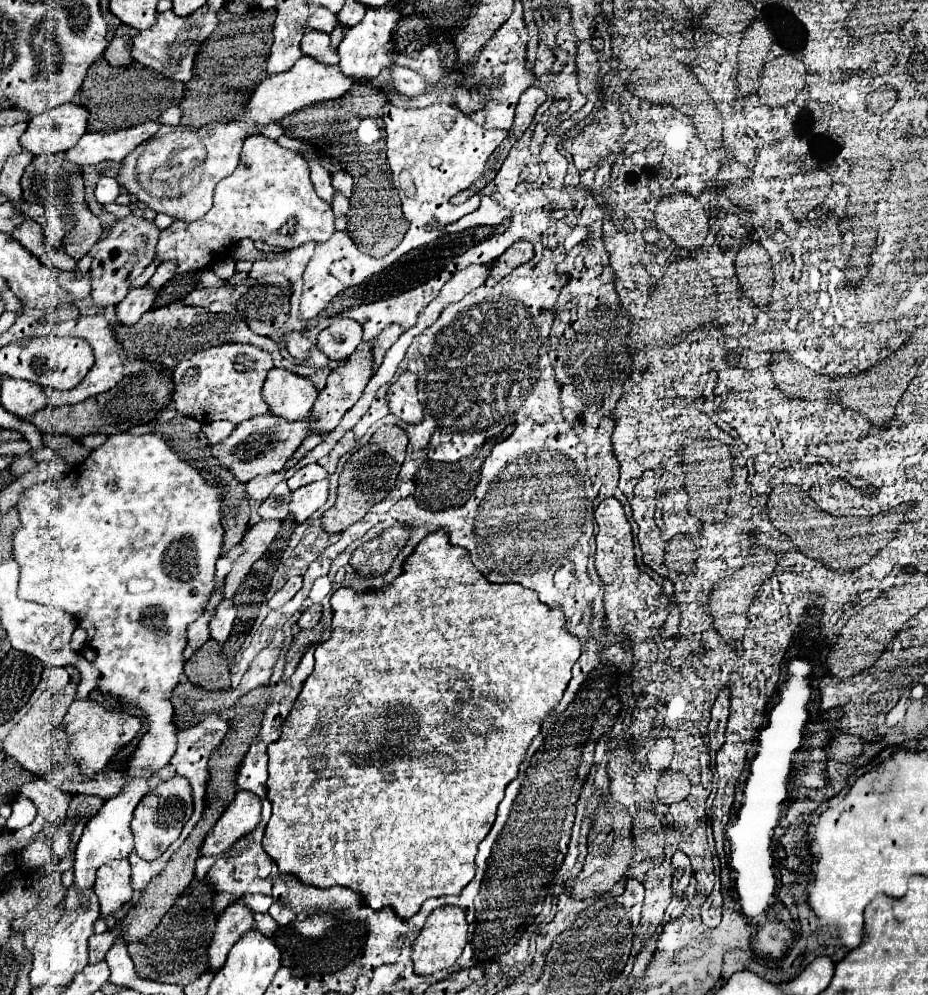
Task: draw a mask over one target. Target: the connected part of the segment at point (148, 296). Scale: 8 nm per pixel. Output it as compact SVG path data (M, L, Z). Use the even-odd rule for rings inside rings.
M134 288L128 292L128 296L116 306L116 322L124 326L134 326L146 310L150 310L152 302L156 298L156 292L150 292L146 288Z

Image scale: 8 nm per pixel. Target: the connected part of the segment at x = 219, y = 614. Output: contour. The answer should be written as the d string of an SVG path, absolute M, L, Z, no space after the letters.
M224 598L216 606L216 610L212 614L212 622L210 622L210 634L212 634L212 638L218 640L218 642L226 642L226 638L232 632L234 620L236 620L236 608L234 608L234 604L232 604L230 598Z

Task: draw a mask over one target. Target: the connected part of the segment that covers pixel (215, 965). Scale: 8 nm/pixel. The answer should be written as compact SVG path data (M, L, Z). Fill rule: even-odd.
M238 902L230 904L218 918L216 932L208 946L208 970L210 972L218 972L218 968L222 968L230 948L238 942L238 936L242 936L246 928L254 928L252 912Z

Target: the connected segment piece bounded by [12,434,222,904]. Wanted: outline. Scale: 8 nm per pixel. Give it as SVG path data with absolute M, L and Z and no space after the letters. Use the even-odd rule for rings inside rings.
M114 434L108 436L108 440L96 448L82 464L78 470L72 471L65 478L56 482L44 482L44 484L36 484L30 490L24 492L24 496L18 500L18 512L20 512L20 526L12 532L12 550L14 550L14 560L20 564L20 582L18 582L18 596L22 600L30 600L30 602L38 602L38 604L48 604L48 606L56 606L68 614L72 614L78 624L88 632L88 646L96 650L96 668L100 670L100 680L98 680L98 688L104 694L110 694L114 698L120 698L122 702L128 702L132 706L138 706L144 710L146 718L148 718L148 732L142 736L142 740L138 742L138 750L134 754L134 760L130 762L130 782L126 784L124 792L116 798L110 798L104 802L104 806L98 810L98 814L94 814L92 818L88 818L84 832L80 836L80 842L76 846L76 858L74 858L74 888L76 894L80 898L80 902L84 904L88 900L88 892L94 886L94 874L96 870L112 858L128 858L128 854L134 850L134 840L132 840L132 832L130 832L130 820L132 820L132 812L136 808L136 804L148 794L148 778L154 774L154 770L162 768L164 764L168 764L170 756L174 754L176 748L176 726L172 724L172 704L170 704L170 692L174 690L174 686L180 682L180 676L184 672L184 660L182 660L182 650L186 648L186 626L192 624L202 610L208 604L208 594L214 588L214 572L216 572L216 560L218 560L218 552L220 552L220 544L222 544L222 524L220 524L220 496L222 496L222 488L214 488L208 486L204 482L204 478L198 474L198 470L194 470L192 466L188 466L184 460L180 460L176 456L176 452L166 444L166 440L162 440L156 434L142 434L142 436L130 436L130 434Z

